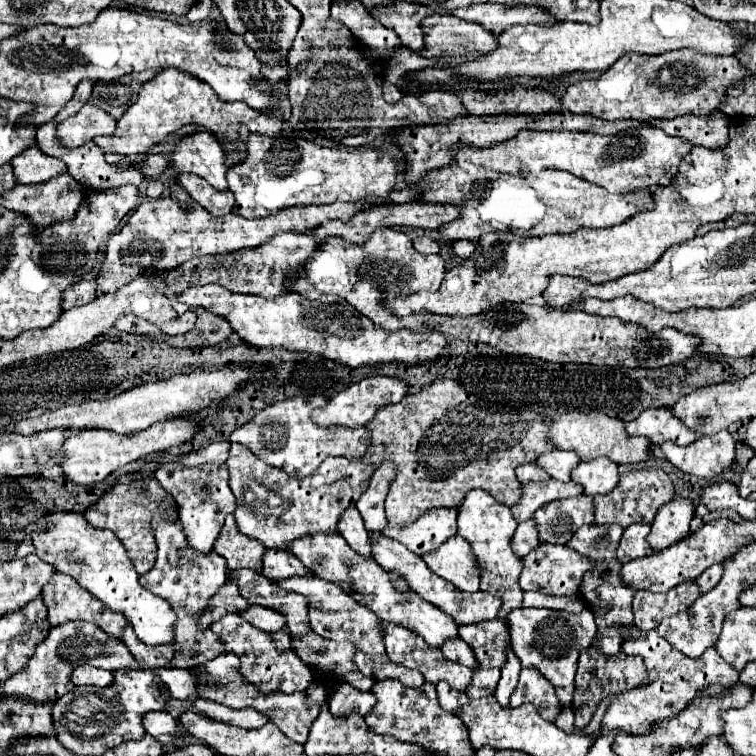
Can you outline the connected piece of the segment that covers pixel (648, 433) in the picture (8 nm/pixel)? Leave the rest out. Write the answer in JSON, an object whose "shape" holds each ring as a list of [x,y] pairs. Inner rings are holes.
{"shape":[[[645,409],[637,419],[627,421],[625,429],[629,435],[643,435],[653,445],[661,445],[665,441],[675,441],[677,445],[689,445],[697,439],[695,431],[689,431],[677,417],[673,417],[671,409]]]}

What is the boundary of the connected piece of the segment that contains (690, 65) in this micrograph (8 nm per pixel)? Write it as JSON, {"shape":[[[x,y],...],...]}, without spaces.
{"shape":[[[681,49],[663,55],[637,55],[627,53],[599,79],[587,79],[565,89],[561,97],[563,109],[571,113],[591,113],[601,119],[675,119],[679,115],[695,113],[705,115],[719,109],[721,99],[731,83],[745,77],[737,57],[703,55],[697,51]]]}

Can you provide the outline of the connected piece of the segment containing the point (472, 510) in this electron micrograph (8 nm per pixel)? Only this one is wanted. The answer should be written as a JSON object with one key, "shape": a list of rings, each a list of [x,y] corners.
{"shape":[[[473,489],[469,491],[469,495],[465,497],[465,503],[461,505],[457,523],[459,523],[459,535],[471,543],[477,555],[477,563],[481,569],[481,591],[489,591],[503,601],[499,619],[507,623],[509,611],[515,607],[521,607],[521,601],[523,601],[523,591],[519,587],[519,575],[521,575],[523,563],[511,549],[511,539],[513,539],[513,531],[517,529],[517,521],[513,519],[509,507],[497,503],[485,491]]]}

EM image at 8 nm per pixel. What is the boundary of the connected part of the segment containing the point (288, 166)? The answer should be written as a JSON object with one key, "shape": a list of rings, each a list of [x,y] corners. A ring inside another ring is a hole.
{"shape":[[[245,125],[239,129],[241,141],[247,145],[247,159],[239,165],[233,165],[227,171],[229,189],[235,195],[233,213],[241,217],[267,217],[277,211],[295,207],[295,205],[323,205],[335,201],[359,201],[365,195],[373,195],[379,199],[387,199],[389,191],[397,179],[397,161],[391,153],[383,149],[329,149],[321,147],[315,141],[307,139],[283,139],[283,137],[261,137],[249,133]]]}

